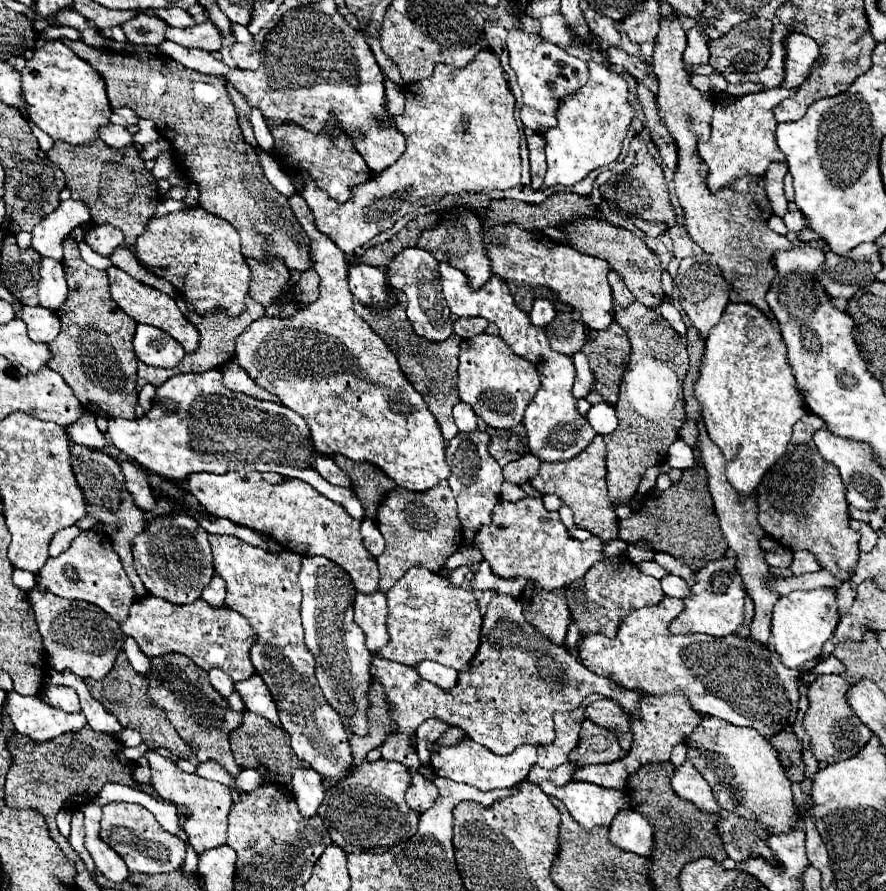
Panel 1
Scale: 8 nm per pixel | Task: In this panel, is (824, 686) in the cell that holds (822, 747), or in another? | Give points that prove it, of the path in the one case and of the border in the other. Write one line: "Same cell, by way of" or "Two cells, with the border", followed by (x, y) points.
Same cell, by way of (829, 700)

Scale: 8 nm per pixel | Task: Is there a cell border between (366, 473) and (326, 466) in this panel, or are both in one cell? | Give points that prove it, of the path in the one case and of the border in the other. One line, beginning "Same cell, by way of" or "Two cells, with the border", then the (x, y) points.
Two cells, with the border (333, 458), (334, 462), (336, 462), (336, 464), (350, 477), (351, 487)

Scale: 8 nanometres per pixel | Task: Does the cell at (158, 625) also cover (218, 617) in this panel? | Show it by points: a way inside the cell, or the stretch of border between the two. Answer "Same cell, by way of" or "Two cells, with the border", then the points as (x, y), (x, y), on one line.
Same cell, by way of (186, 609)

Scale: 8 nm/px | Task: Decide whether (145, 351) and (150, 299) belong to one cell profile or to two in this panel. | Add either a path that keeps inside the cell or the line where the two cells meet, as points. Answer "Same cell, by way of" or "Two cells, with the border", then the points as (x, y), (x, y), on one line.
Two cells, with the border (137, 323), (149, 324), (150, 326), (159, 328), (160, 330), (164, 330), (164, 332), (170, 334), (172, 338), (175, 338), (184, 347), (185, 354)

